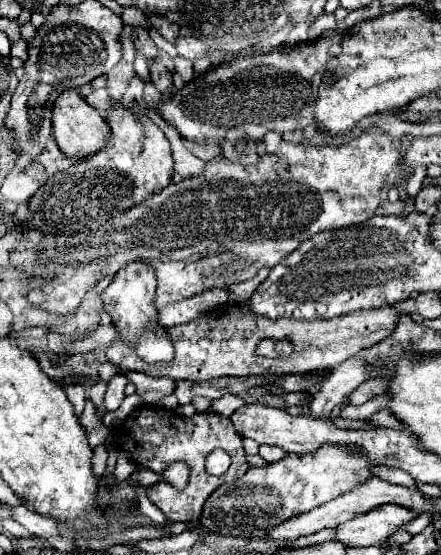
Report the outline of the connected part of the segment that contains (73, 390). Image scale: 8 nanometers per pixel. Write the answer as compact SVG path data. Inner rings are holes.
M62 385L69 401L73 404L76 416L80 416L85 406L86 392L82 385Z

